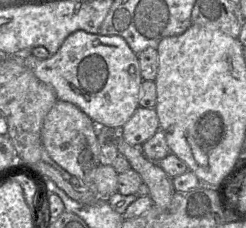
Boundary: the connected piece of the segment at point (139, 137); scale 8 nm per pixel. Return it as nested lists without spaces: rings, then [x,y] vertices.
[[[139,106],[121,128],[121,137],[130,145],[141,147],[159,130],[159,119],[154,108]]]

